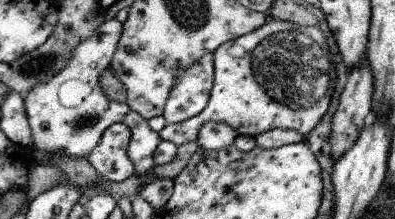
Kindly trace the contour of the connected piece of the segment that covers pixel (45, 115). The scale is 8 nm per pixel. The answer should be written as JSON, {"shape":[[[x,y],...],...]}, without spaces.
{"shape":[[[115,19],[104,22],[97,27],[95,34],[91,38],[84,40],[74,48],[71,60],[66,63],[61,71],[47,82],[35,85],[27,94],[25,94],[24,105],[29,126],[31,127],[34,145],[41,150],[46,150],[47,152],[59,151],[70,157],[86,158],[91,150],[99,144],[99,141],[102,139],[102,134],[107,128],[115,123],[125,124],[131,131],[127,152],[128,157],[134,164],[133,175],[140,177],[141,179],[147,176],[148,180],[150,178],[150,173],[155,166],[157,166],[154,154],[157,145],[162,141],[159,133],[151,130],[147,125],[147,118],[141,116],[138,112],[131,110],[126,102],[118,103],[117,101],[107,98],[107,95],[100,86],[100,74],[108,68],[109,63],[115,54],[121,33],[122,22]]]}

